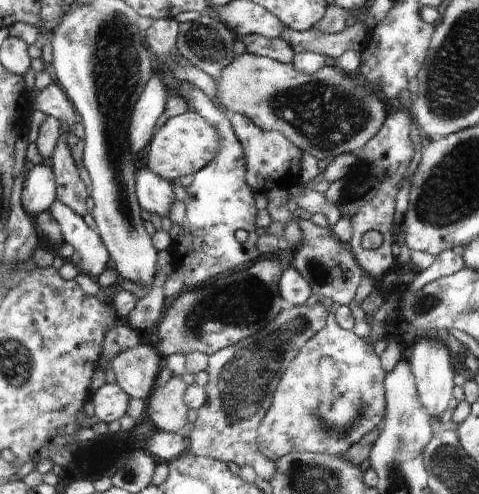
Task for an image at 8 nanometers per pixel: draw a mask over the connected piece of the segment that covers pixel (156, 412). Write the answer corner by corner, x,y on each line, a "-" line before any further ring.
172,376
164,386
156,386
147,401
147,414
160,431
183,433
186,426
184,392
188,384
181,376

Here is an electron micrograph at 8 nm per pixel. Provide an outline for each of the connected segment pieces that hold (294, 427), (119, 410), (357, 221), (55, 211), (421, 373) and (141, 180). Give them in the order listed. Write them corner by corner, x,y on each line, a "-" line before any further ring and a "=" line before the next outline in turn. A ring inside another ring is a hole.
384,300
382,306
372,316
370,336
368,340
358,338
354,331
344,330
339,325
334,314
336,308
341,306
338,302
328,303
328,317
326,326
319,330
306,345
300,349
299,356
292,361
282,378
278,382
276,402
271,402
272,414
268,414
268,422
260,426
260,450
266,458
280,460
292,451
308,451
311,453
343,456
356,442
363,440
367,434
380,430
383,425
384,410
387,410
387,402
384,402
384,368
380,366
380,358
374,354
372,346
378,340
383,340
389,334
388,324
392,321
394,312
392,304
=
106,383
92,397
96,418
102,422
112,422
127,414
130,396
118,384
=
397,107
392,116
384,122
379,133
356,153
360,162
354,163
354,166
346,172
346,176
343,176
344,188
342,188
342,196
339,198
340,206
344,208
344,214
341,216
352,221
352,230
354,230
348,246
354,252
360,268
375,280
383,278
390,268
394,268
394,256
390,250
394,202
396,202
396,194
400,190
400,182
402,182
402,178
408,170
408,164
412,160
412,154
414,154
414,146
408,136
408,128
410,128
408,113
404,107
-
368,230
376,230
382,234
383,243
379,248
365,249
362,247
362,236
=
57,199
49,211
60,225
64,242
74,248
74,260
80,272
96,279
110,260
109,252
98,232
90,228
83,217
=
433,336
421,339
415,344
409,363
415,378
420,404
424,406
424,410
430,414
431,418
440,419
454,396
456,386
454,384
455,364
452,362
450,354
448,354
446,344
442,340
433,338
=
143,163
138,169
140,172
136,174
136,190
139,194
140,206
150,214
168,216
170,204
174,200
174,192
170,184

